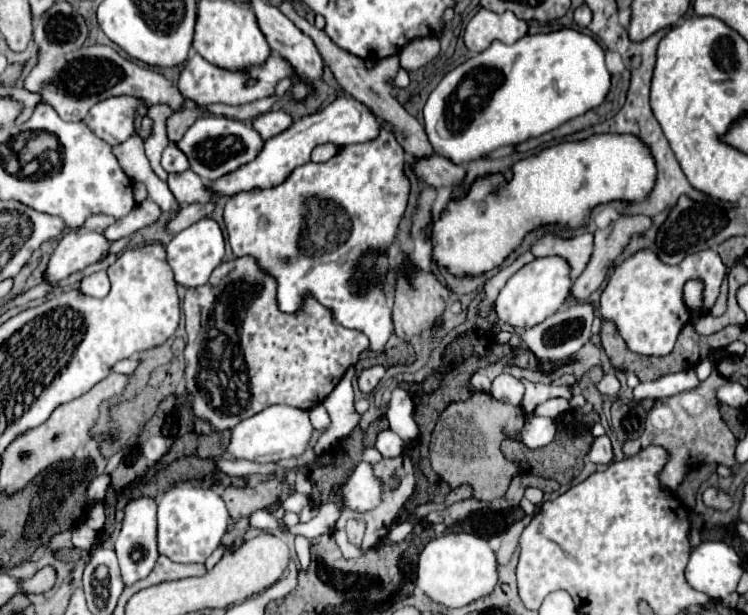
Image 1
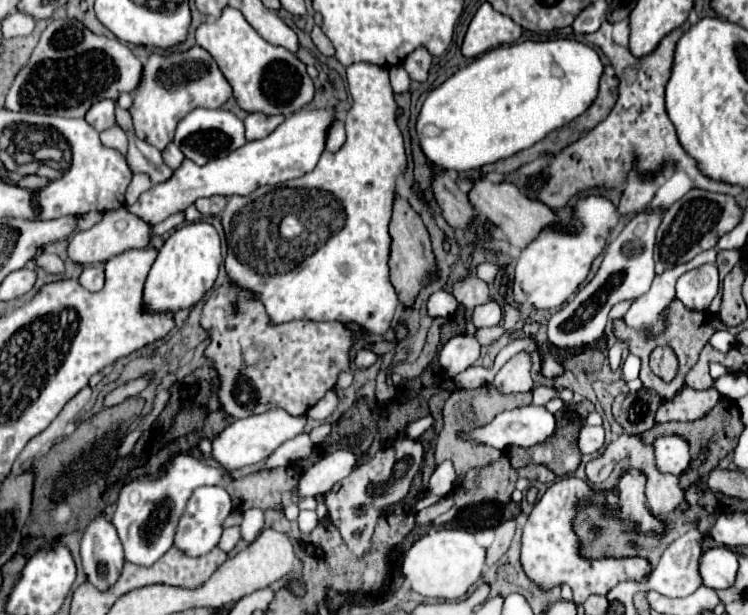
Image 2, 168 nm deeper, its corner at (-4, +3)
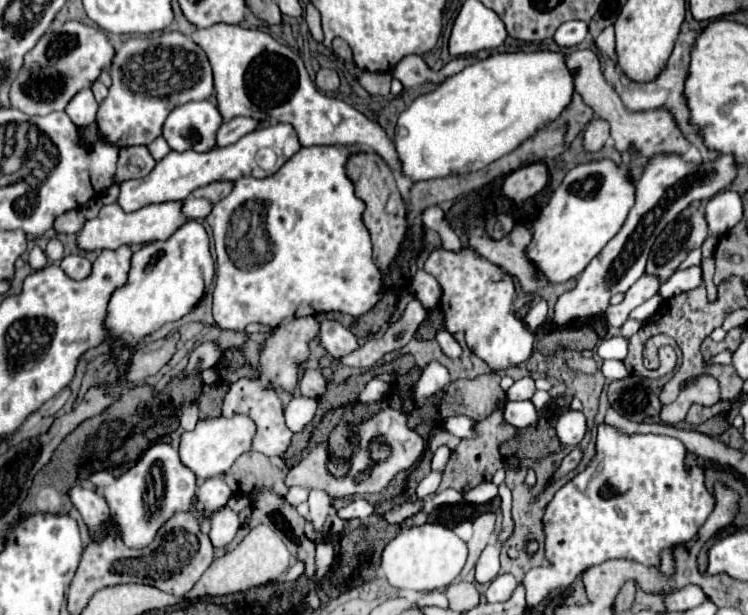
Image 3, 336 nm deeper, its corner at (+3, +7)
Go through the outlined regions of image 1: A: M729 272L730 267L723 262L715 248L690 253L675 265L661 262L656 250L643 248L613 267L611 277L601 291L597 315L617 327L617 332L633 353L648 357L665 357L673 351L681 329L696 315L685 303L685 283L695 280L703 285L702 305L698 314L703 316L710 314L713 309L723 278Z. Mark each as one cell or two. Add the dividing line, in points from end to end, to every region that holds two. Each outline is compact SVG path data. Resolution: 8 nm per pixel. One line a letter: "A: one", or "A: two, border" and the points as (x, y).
A: one

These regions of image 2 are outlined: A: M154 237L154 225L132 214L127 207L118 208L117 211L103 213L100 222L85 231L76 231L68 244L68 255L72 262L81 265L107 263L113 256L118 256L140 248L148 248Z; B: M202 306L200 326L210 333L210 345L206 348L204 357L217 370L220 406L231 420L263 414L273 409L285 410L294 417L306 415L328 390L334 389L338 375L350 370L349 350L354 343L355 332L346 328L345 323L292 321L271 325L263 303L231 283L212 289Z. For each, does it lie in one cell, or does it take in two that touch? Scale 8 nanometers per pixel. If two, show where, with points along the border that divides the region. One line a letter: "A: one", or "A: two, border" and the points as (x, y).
A: one
B: one

